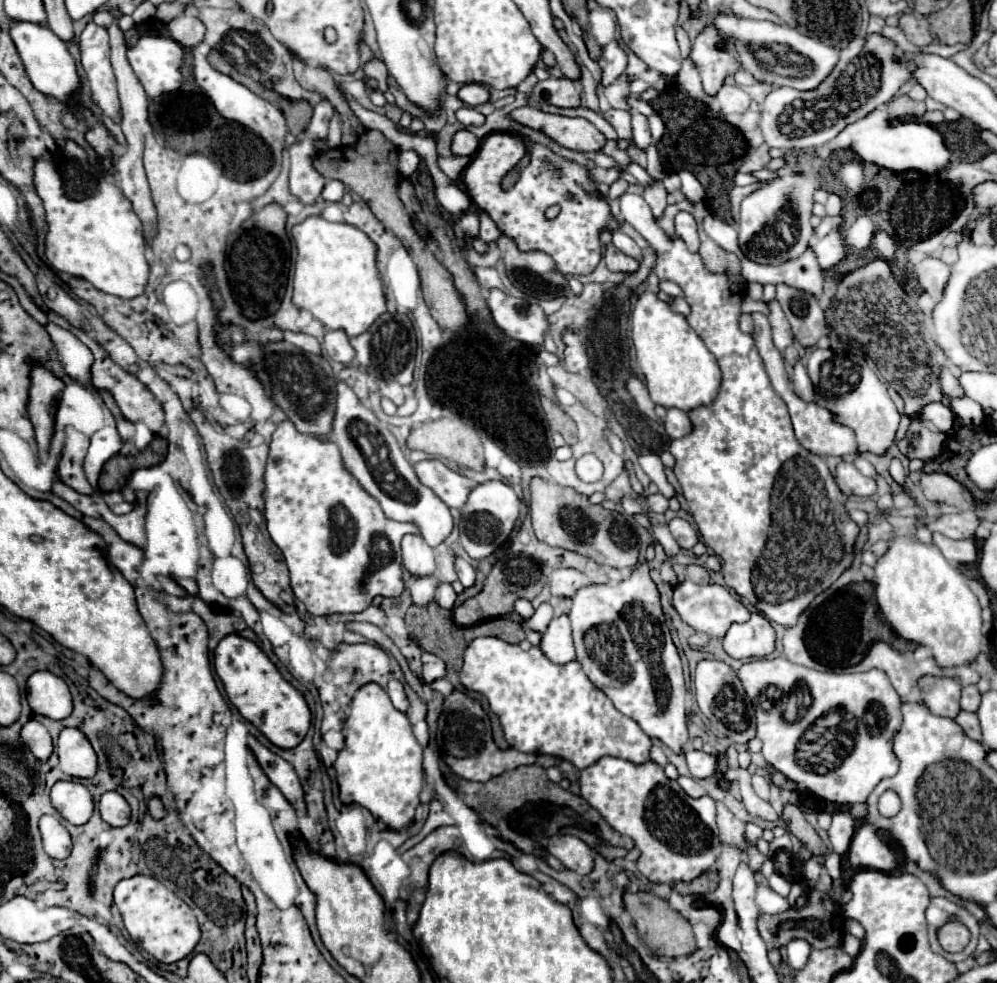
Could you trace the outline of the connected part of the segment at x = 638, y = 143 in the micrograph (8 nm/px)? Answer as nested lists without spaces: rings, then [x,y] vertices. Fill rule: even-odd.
[[[633,113],[633,145],[641,151],[647,151],[647,147],[653,143],[649,125],[647,125],[647,117],[641,113]]]

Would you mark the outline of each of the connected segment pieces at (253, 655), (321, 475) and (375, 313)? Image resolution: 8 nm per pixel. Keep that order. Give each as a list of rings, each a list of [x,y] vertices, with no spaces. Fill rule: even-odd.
[[[237,633],[223,637],[215,649],[215,673],[225,685],[229,701],[255,725],[273,745],[281,749],[297,747],[311,725],[311,711],[303,695],[287,683],[269,657],[251,641]]]
[[[285,419],[277,425],[275,433],[273,433],[273,441],[269,445],[269,459],[267,459],[267,471],[265,471],[265,519],[267,519],[267,531],[271,535],[271,539],[275,541],[275,545],[281,549],[283,559],[289,567],[289,575],[291,575],[291,589],[295,593],[295,597],[307,607],[307,611],[311,615],[333,615],[333,613],[361,613],[363,609],[367,609],[373,601],[375,595],[383,595],[383,597],[399,597],[403,591],[403,573],[401,573],[401,539],[407,533],[419,533],[417,525],[413,523],[401,523],[401,521],[393,521],[387,519],[383,515],[383,511],[377,501],[373,501],[359,485],[357,481],[353,481],[353,477],[349,477],[349,473],[345,473],[345,469],[341,469],[341,455],[337,445],[327,439],[319,439],[313,435],[305,435],[301,431],[297,431],[297,427],[293,425],[293,421]]]
[[[307,217],[291,229],[297,246],[293,303],[307,309],[327,329],[341,329],[347,337],[365,333],[373,321],[387,313],[383,283],[375,267],[375,245],[357,227],[329,223],[323,217]]]

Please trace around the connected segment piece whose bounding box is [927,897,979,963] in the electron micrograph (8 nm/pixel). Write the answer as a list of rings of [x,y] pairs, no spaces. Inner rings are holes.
[[[933,897],[931,903],[929,903],[929,907],[927,907],[927,923],[929,923],[931,949],[933,949],[935,953],[943,955],[945,959],[957,963],[957,961],[967,959],[967,957],[975,951],[975,947],[977,947],[977,937],[979,937],[979,923],[975,921],[975,917],[973,917],[969,911],[965,911],[965,909],[959,907],[959,905],[955,905],[953,901],[949,901],[949,899],[945,899],[945,897]],[[951,921],[963,923],[963,925],[971,931],[971,941],[969,941],[969,945],[967,945],[961,953],[947,953],[947,951],[939,945],[939,941],[937,941],[939,929],[941,929],[943,925],[951,923]]]

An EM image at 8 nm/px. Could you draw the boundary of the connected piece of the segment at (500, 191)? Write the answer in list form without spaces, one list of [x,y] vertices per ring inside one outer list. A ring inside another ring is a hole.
[[[491,133],[489,137],[483,139],[479,151],[473,155],[471,163],[467,165],[467,169],[463,173],[463,183],[467,185],[467,191],[473,199],[473,203],[479,205],[479,209],[483,209],[497,223],[497,227],[517,243],[517,247],[521,251],[537,249],[537,251],[551,255],[553,261],[557,263],[557,269],[563,275],[587,275],[587,273],[591,273],[597,267],[597,263],[601,261],[601,251],[603,251],[601,243],[599,243],[599,233],[603,229],[619,229],[619,221],[611,217],[611,211],[609,211],[605,197],[597,191],[597,187],[593,185],[593,179],[589,177],[585,167],[571,163],[571,161],[565,161],[563,157],[551,153],[549,149],[545,149],[541,145],[525,143],[521,137],[511,135],[511,133]],[[527,151],[531,153],[531,163],[519,171],[517,183],[505,191],[501,185],[503,177],[511,169],[517,167],[517,163],[521,161],[521,157]],[[555,203],[561,205],[561,213],[555,219],[547,219],[545,211]]]

